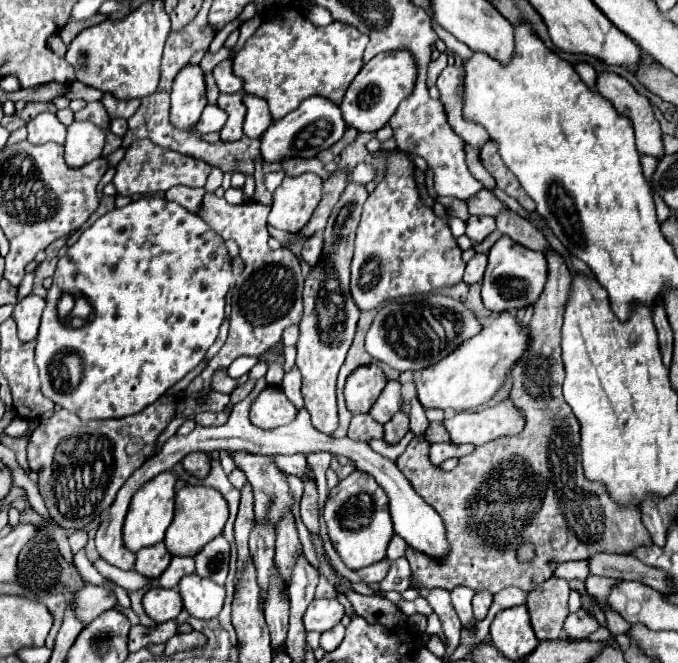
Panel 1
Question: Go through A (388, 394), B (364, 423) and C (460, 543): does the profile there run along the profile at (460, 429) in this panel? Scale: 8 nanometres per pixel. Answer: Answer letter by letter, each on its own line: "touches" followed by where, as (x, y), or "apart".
A: apart
B: apart
C: touches (508, 434)

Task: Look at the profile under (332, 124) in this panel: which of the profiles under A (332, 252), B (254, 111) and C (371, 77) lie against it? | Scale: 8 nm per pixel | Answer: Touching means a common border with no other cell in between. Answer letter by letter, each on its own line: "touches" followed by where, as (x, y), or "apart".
A: apart
B: touches (265, 130)
C: touches (342, 115)

